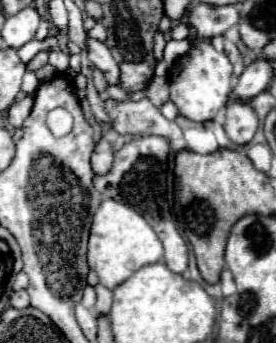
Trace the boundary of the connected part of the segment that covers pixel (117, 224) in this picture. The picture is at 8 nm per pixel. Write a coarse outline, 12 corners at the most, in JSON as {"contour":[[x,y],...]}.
{"contour":[[128,204],[92,218],[88,266],[106,288],[162,260],[162,242]]}

